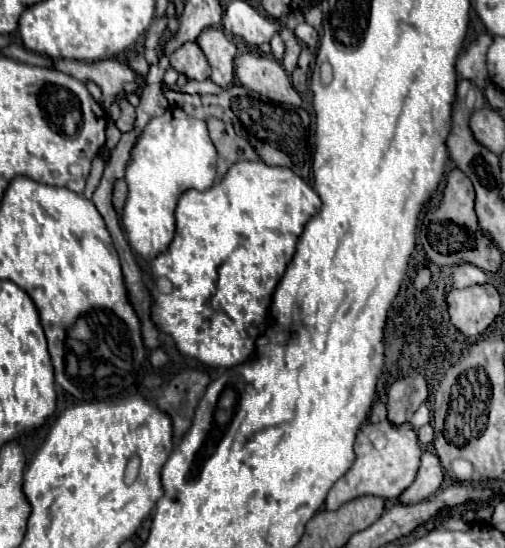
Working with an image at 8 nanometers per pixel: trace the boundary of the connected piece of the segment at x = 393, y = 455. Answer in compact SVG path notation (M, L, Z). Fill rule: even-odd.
M389 419L381 423L363 423L357 441L355 441L355 463L353 467L331 487L325 507L329 511L335 511L349 499L357 499L361 495L381 495L389 501L395 501L411 483L413 477L417 475L419 469L419 457L421 457L421 445L417 439L417 431L413 429L411 423L403 425L393 425Z

